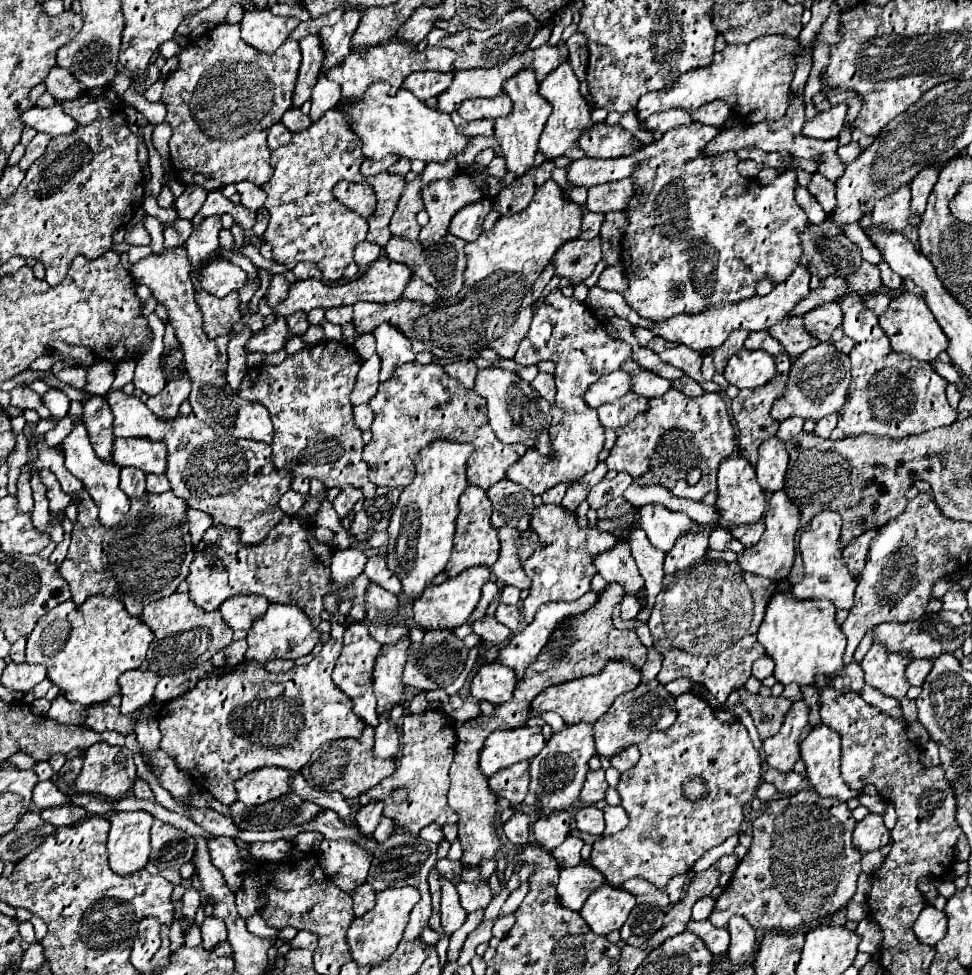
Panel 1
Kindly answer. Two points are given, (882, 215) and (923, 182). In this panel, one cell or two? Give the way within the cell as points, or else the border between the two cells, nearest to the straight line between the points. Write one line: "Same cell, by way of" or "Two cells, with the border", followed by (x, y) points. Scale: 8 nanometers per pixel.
Two cells, with the border (909, 184), (912, 192), (911, 210), (914, 214), (921, 216)

